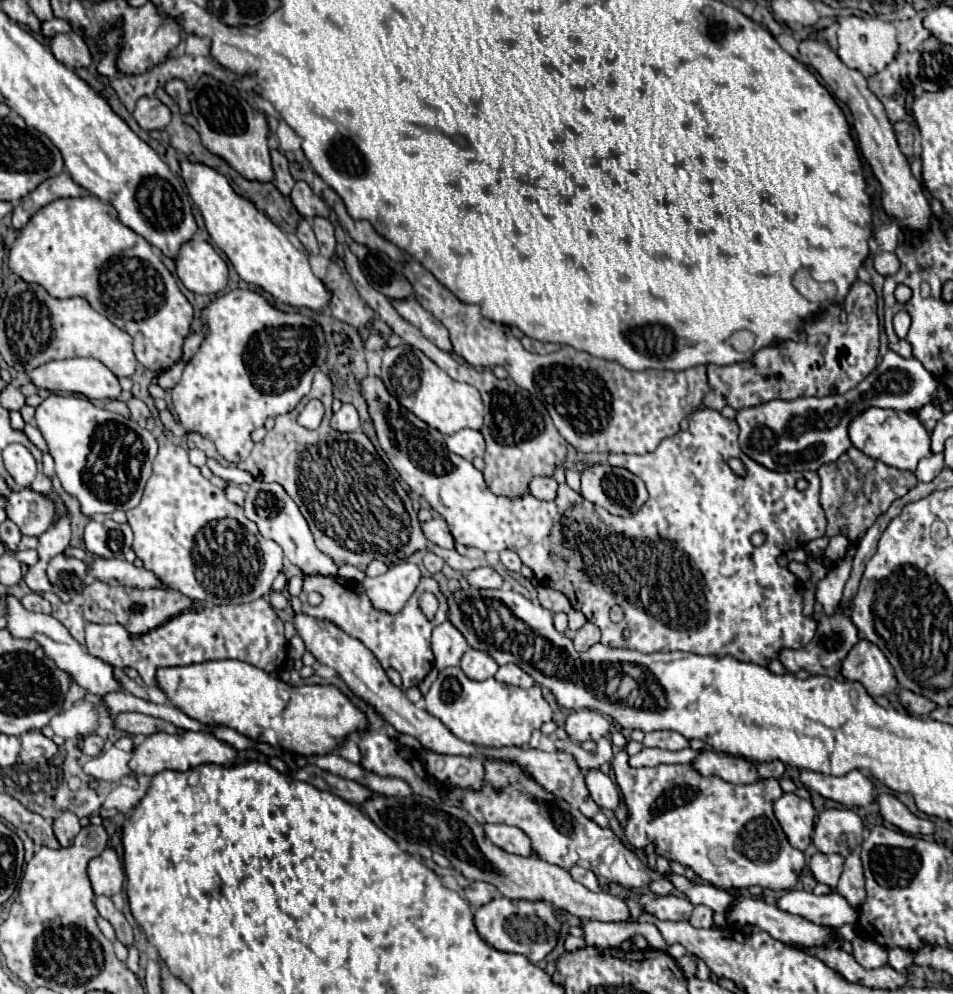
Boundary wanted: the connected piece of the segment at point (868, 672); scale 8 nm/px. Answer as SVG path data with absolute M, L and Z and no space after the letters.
M861 639L845 657L841 675L847 681L859 681L871 697L887 695L899 687L895 671L883 651L867 639Z

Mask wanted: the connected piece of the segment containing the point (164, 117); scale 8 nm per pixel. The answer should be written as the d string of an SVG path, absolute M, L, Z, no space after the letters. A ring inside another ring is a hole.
M141 97L137 101L133 117L145 131L153 131L153 129L165 129L169 125L171 111L157 97Z

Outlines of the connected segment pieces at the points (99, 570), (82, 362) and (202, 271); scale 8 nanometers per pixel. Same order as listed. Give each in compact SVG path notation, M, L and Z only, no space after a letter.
M99 557L89 565L89 575L109 585L123 585L123 587L137 587L137 589L163 589L163 591L169 589L169 585L163 583L155 573L143 567L135 567L125 559Z
M75 357L75 359L63 359L63 361L49 361L29 373L31 381L47 391L55 393L79 393L85 395L87 399L117 399L121 395L121 385L119 379L113 375L111 369L107 369L101 361L97 359L85 359L85 357Z
M195 237L181 247L175 265L179 279L193 293L213 295L227 287L227 263L201 237Z

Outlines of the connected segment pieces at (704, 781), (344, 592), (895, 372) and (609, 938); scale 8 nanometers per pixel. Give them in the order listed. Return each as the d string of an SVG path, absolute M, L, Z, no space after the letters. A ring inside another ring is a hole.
M619 751L611 761L615 779L629 807L625 837L631 847L643 849L649 841L655 843L655 853L691 867L703 881L721 889L747 889L759 885L763 889L787 891L793 889L801 869L805 867L803 853L789 845L779 821L773 815L773 803L783 795L777 779L763 779L751 785L733 785L721 777L705 777L691 765L657 765L633 769L627 763L627 751Z
M303 573L303 591L301 591L299 599L303 603L303 613L305 615L315 617L315 619L331 621L341 631L345 631L349 637L359 639L377 657L377 661L381 663L383 669L393 667L395 671L399 671L401 681L403 681L403 691L407 691L409 687L419 685L425 679L425 675L431 671L431 667L433 667L433 651L431 651L429 639L431 639L431 631L435 627L435 621L427 619L421 613L419 605L417 605L417 597L423 591L433 591L437 595L437 599L441 601L439 615L445 615L445 611L447 611L445 597L439 591L439 583L433 577L423 577L419 587L411 595L411 599L395 615L375 609L371 599L363 591L363 587L357 581L343 579L343 577L323 577L323 575L305 575ZM313 591L317 591L323 597L323 601L317 607L307 603L307 595L313 593Z
M889 349L875 371L845 395L827 395L821 399L801 397L795 401L775 399L757 407L739 409L739 447L747 457L771 471L817 471L821 465L835 461L851 447L847 427L853 415L859 415L871 405L899 411L919 411L929 403L935 389L937 379L933 379L933 375L929 375L917 359L903 359Z
M585 921L585 941L593 947L619 947L631 935L643 935L653 949L669 949L667 941L653 923L641 921Z

